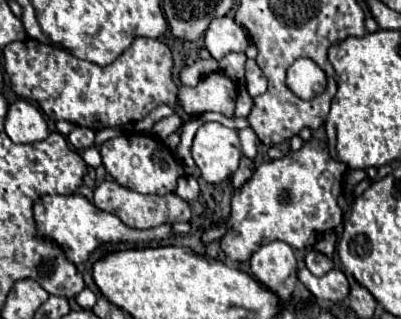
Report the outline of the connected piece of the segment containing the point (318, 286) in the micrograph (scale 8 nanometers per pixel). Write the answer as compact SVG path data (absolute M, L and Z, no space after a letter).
M309 269L299 271L299 281L317 297L331 303L341 303L349 295L349 283L343 271L333 269L323 277L315 277Z

